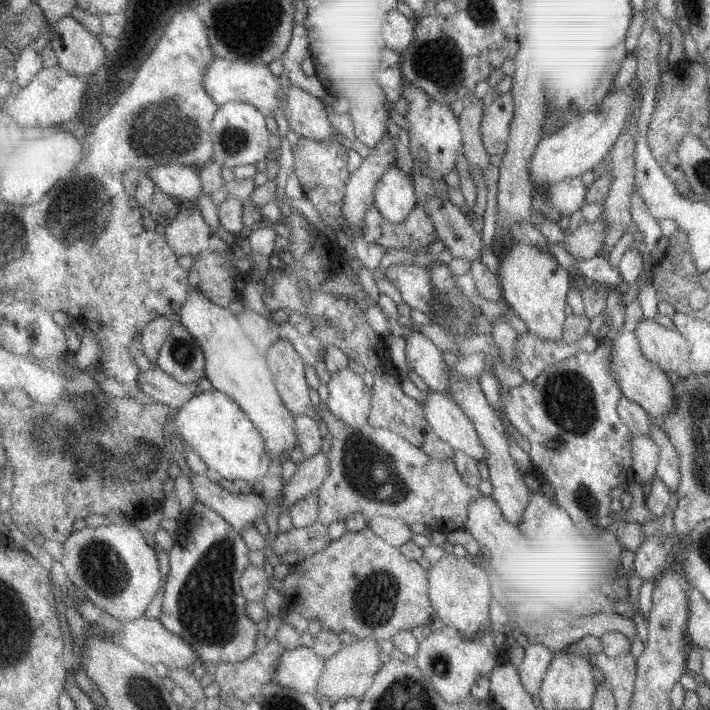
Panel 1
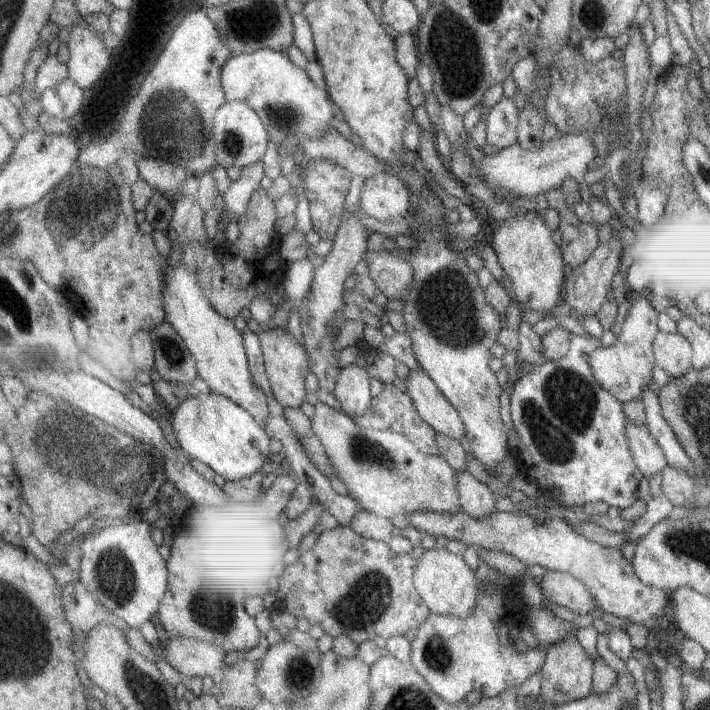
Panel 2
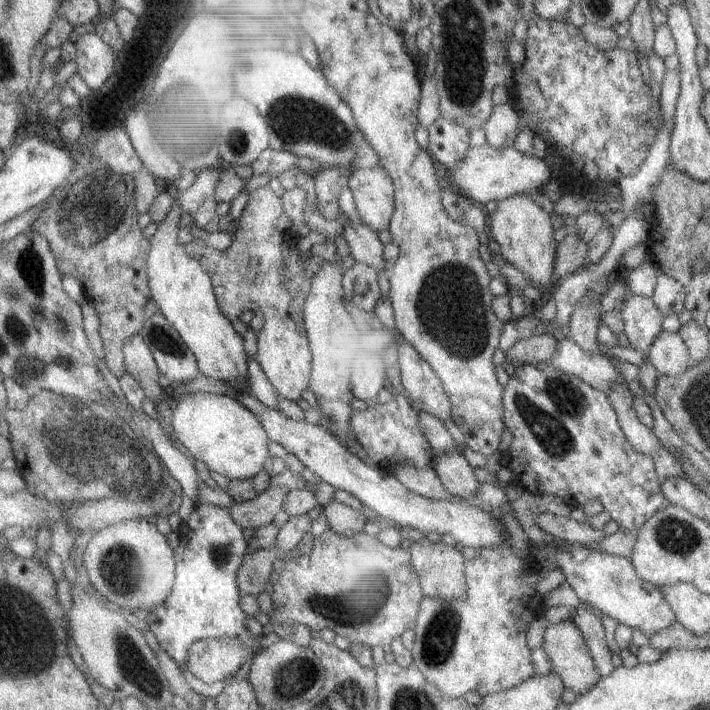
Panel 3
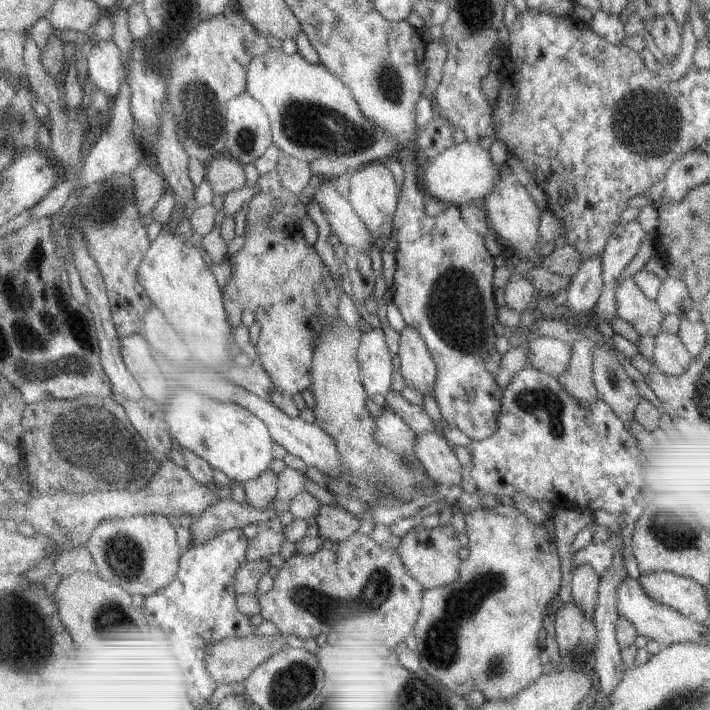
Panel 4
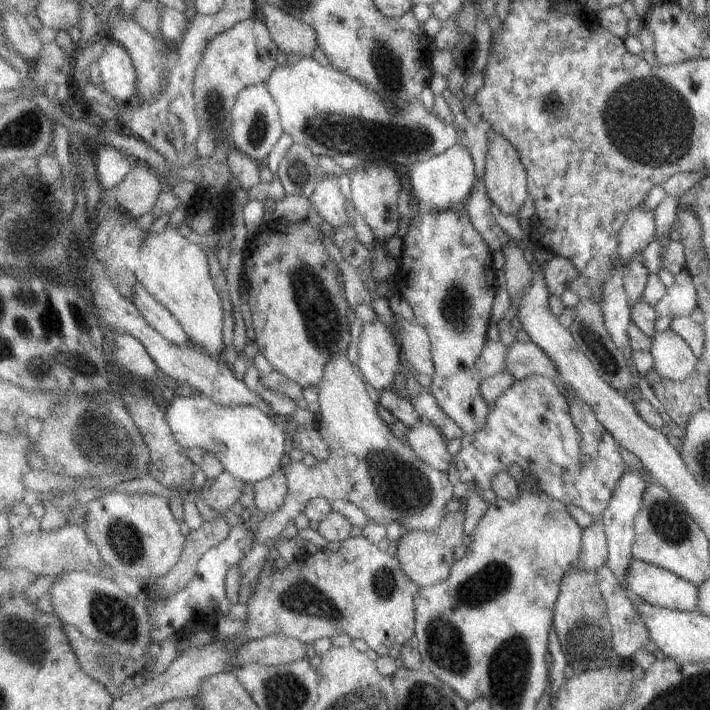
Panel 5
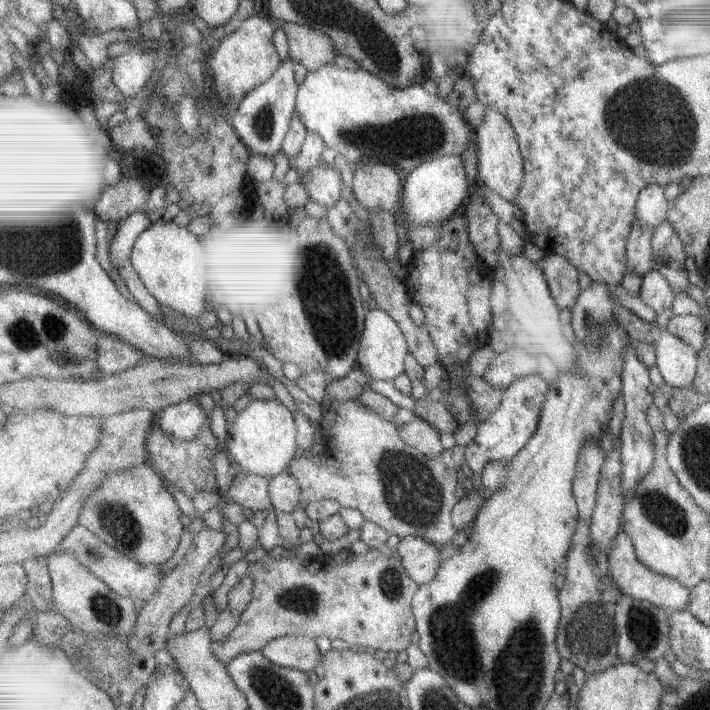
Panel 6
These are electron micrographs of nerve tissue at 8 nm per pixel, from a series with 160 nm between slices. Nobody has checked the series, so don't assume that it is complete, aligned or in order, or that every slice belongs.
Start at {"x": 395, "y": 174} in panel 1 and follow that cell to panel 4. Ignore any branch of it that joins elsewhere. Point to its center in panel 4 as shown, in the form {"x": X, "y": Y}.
{"x": 374, "y": 195}

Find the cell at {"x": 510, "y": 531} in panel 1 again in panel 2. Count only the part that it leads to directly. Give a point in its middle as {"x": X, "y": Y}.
{"x": 476, "y": 498}

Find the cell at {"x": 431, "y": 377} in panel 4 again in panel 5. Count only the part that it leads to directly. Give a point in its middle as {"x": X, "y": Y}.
{"x": 415, "y": 342}

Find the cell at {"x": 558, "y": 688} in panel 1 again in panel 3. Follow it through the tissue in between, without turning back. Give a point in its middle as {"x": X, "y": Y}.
{"x": 571, "y": 657}

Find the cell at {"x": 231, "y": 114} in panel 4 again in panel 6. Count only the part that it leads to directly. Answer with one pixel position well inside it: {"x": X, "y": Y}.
{"x": 264, "y": 117}

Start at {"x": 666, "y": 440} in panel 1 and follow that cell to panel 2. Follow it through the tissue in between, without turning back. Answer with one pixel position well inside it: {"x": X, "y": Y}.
{"x": 678, "y": 485}

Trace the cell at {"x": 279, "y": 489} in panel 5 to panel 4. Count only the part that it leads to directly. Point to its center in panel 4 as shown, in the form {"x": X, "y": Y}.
{"x": 262, "y": 492}

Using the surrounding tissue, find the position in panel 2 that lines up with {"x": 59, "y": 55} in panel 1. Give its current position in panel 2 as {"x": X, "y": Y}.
{"x": 66, "y": 57}

